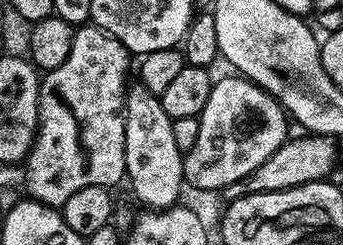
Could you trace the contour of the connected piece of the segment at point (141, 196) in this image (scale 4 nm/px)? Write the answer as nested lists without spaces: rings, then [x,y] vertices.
[[[130,85],[125,92],[125,178],[142,207],[167,210],[178,205],[183,189],[184,160],[175,145],[173,119],[163,112],[160,97],[146,86]]]

